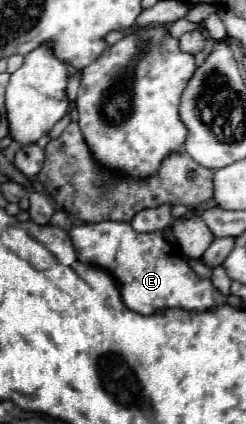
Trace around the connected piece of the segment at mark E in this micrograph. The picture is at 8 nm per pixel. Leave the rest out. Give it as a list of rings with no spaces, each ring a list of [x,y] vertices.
[[[102,221],[94,225],[74,225],[68,231],[76,255],[84,263],[108,269],[118,285],[122,285],[124,305],[136,313],[150,315],[160,309],[180,307],[188,311],[206,311],[226,303],[226,297],[208,279],[198,279],[188,263],[172,251],[160,231],[138,233],[130,223]]]

